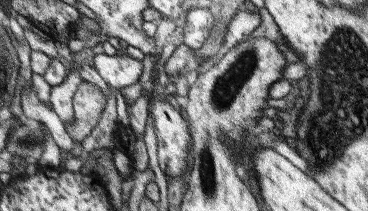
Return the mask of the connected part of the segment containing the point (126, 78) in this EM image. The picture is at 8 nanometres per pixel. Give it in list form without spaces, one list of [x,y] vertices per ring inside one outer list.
[[[111,37],[110,41],[124,54],[115,54],[113,56],[105,53],[98,54],[94,59],[95,68],[98,69],[114,90],[136,85],[144,75],[144,63],[128,56],[126,53],[126,40]]]

